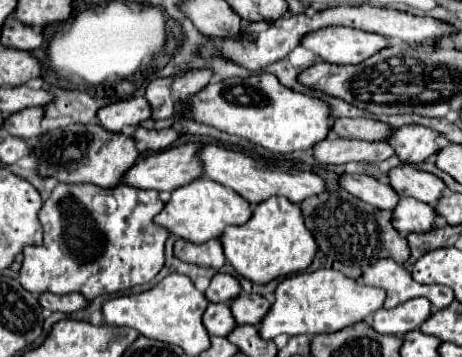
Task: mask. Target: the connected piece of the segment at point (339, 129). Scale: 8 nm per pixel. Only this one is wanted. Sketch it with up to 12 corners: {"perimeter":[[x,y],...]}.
{"perimeter":[[335,119],[331,133],[383,141],[389,127],[377,119]]}

